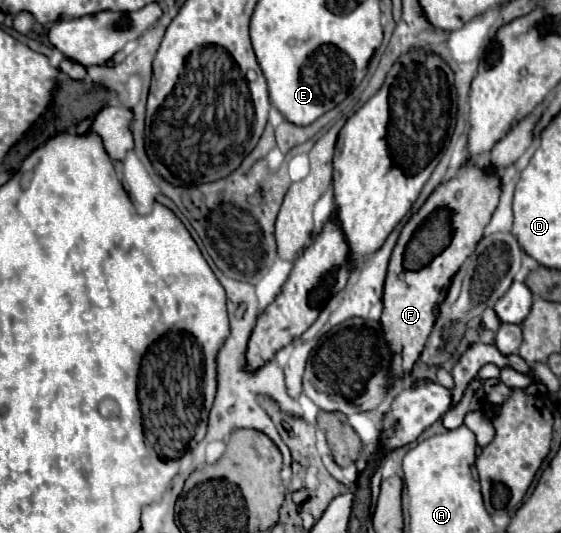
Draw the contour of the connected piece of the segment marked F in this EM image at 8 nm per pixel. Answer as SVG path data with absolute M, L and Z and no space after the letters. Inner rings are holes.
M465 164L459 168L457 176L451 178L447 184L441 184L435 188L435 192L427 198L427 202L419 208L417 214L409 218L409 222L403 226L401 236L393 248L391 260L389 260L389 272L385 280L385 294L383 294L383 316L381 316L381 328L383 338L389 344L391 352L391 372L393 376L407 376L419 358L427 336L433 328L433 322L439 314L439 304L445 300L447 288L457 274L459 266L465 262L465 258L473 252L477 242L483 236L483 228L487 226L493 210L497 208L501 194L499 178L487 176L481 170L477 170L475 164ZM437 210L449 212L449 228L451 228L451 242L449 246L437 254L427 266L421 270L407 270L403 266L403 254L405 246L413 238L415 230Z

